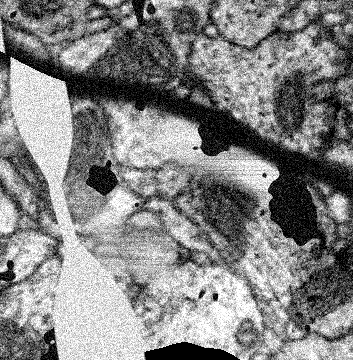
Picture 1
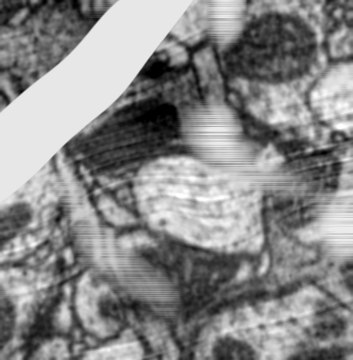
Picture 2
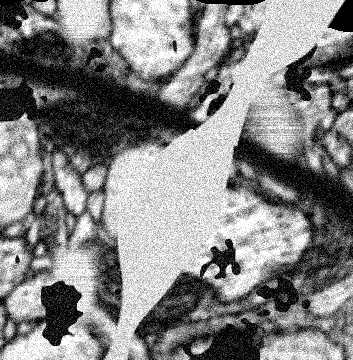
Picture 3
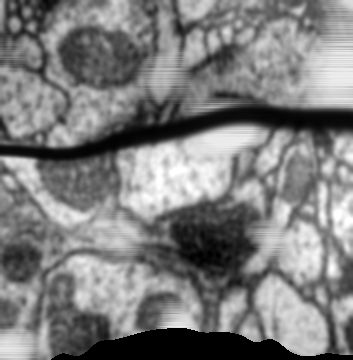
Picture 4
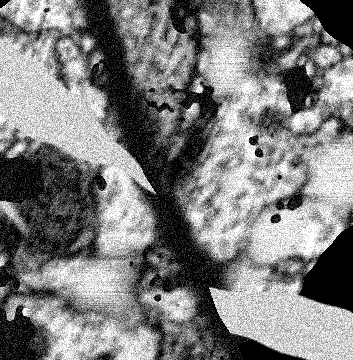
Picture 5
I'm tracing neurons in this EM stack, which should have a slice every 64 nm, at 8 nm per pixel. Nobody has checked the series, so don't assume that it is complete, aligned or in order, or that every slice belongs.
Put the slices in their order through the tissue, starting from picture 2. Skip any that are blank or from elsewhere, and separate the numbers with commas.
2, 4, 3, 1, 5

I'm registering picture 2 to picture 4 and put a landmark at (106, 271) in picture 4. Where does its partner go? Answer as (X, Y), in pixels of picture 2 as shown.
(291, 316)

